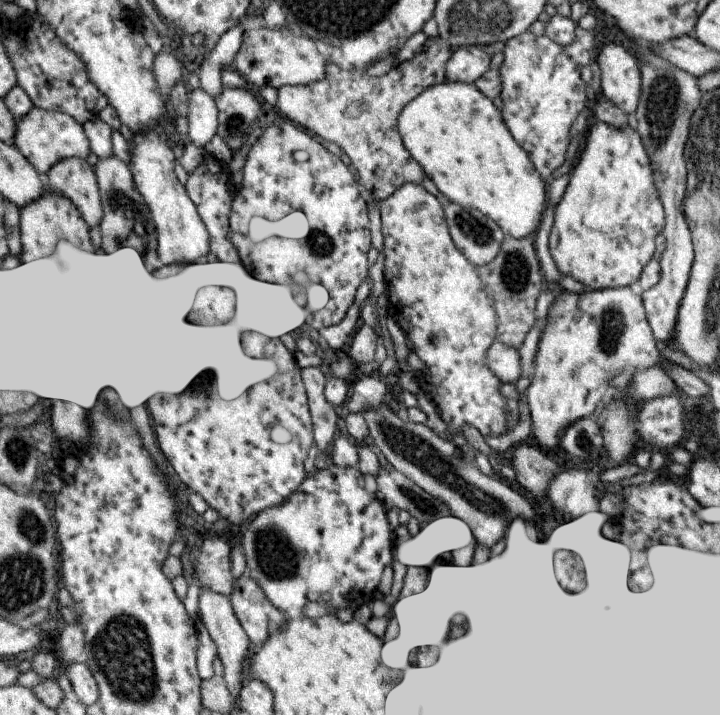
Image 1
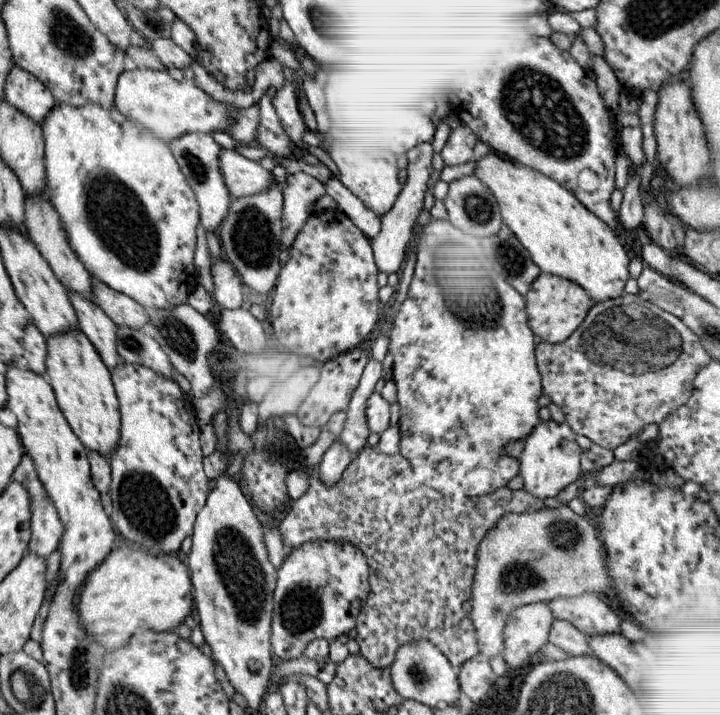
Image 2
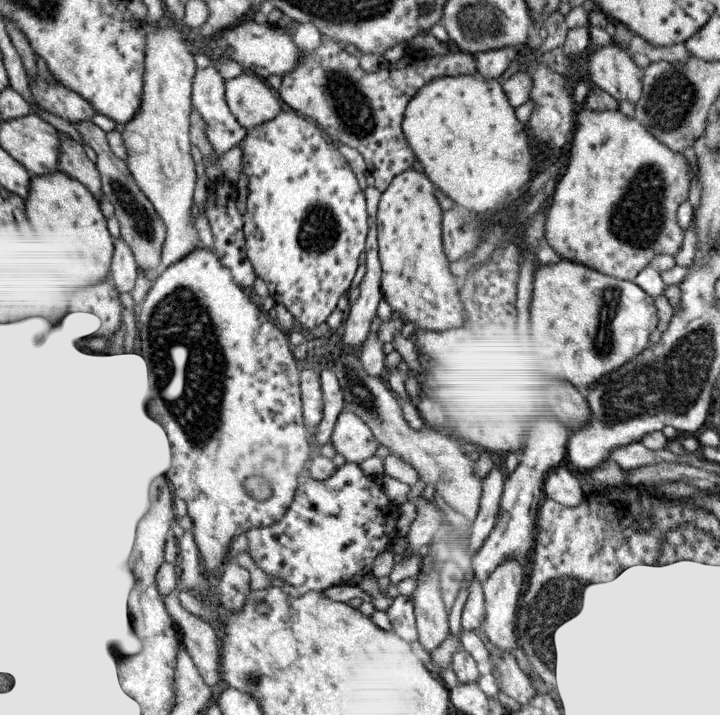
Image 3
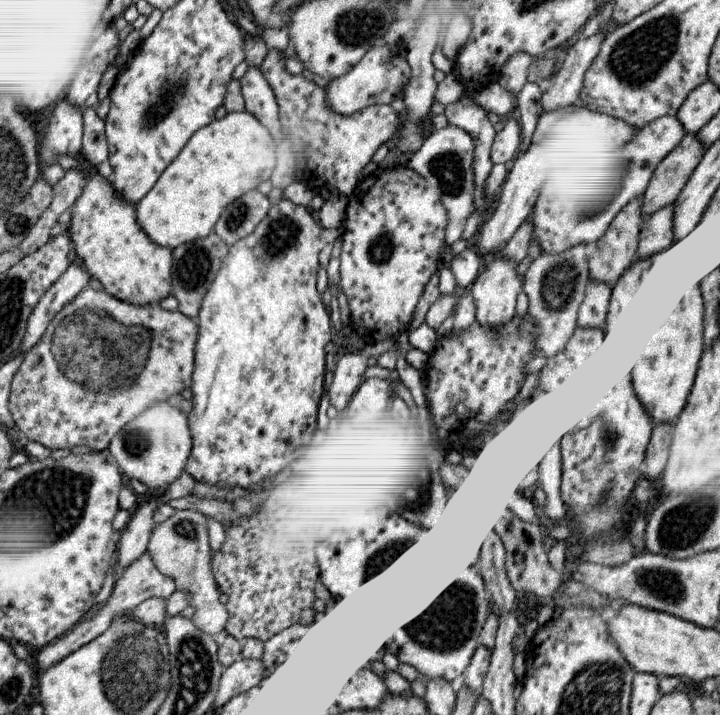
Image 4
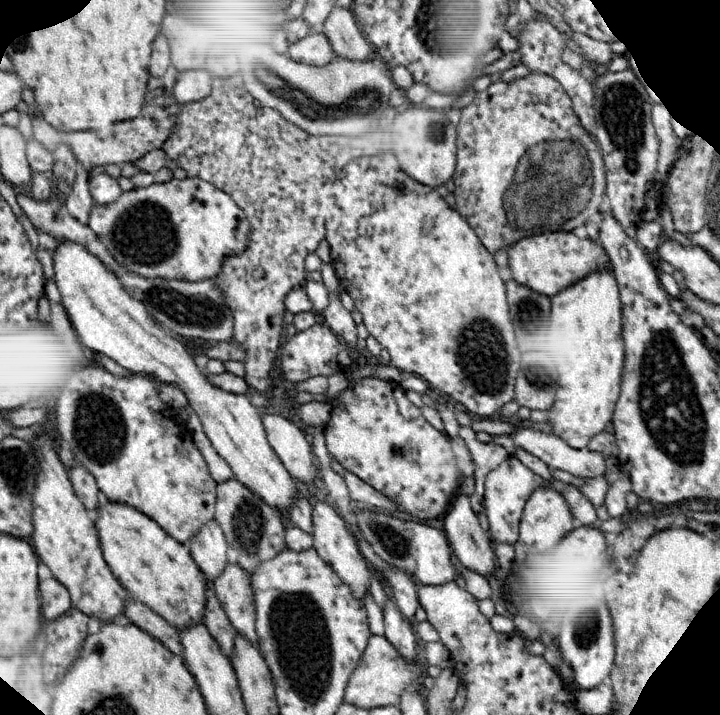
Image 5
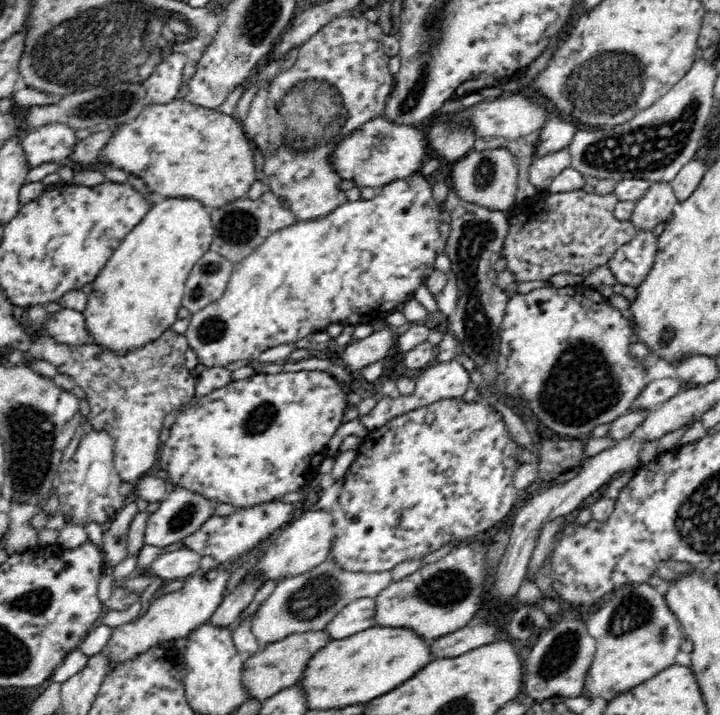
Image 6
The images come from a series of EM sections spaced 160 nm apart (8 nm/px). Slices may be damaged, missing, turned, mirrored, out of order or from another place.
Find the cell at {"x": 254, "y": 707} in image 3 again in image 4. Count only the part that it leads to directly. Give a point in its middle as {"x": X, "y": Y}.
{"x": 441, "y": 698}

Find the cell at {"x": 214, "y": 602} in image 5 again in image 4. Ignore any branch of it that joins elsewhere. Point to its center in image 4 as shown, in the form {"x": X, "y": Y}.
{"x": 655, "y": 234}

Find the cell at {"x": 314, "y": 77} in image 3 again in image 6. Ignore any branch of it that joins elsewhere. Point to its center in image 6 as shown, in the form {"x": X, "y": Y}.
{"x": 128, "y": 396}

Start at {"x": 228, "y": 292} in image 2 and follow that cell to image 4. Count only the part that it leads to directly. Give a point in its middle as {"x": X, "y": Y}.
{"x": 527, "y": 177}

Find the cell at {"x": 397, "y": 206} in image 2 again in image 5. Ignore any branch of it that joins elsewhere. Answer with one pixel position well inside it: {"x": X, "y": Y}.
{"x": 585, "y": 464}

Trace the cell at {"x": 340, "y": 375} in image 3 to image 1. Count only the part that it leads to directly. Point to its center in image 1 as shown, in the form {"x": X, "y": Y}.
{"x": 485, "y": 505}

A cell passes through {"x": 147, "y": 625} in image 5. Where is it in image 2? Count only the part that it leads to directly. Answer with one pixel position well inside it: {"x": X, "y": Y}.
{"x": 36, "y": 347}

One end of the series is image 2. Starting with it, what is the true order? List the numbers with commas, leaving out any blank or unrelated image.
2, 5, 4, 6, 1, 3

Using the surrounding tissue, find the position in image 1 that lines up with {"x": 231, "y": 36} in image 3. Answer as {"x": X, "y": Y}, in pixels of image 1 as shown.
{"x": 219, "y": 37}

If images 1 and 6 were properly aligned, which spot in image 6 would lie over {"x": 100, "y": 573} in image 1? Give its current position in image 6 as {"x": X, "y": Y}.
{"x": 630, "y": 561}

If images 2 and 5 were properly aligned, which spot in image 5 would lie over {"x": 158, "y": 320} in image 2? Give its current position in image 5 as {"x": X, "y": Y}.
{"x": 245, "y": 530}

